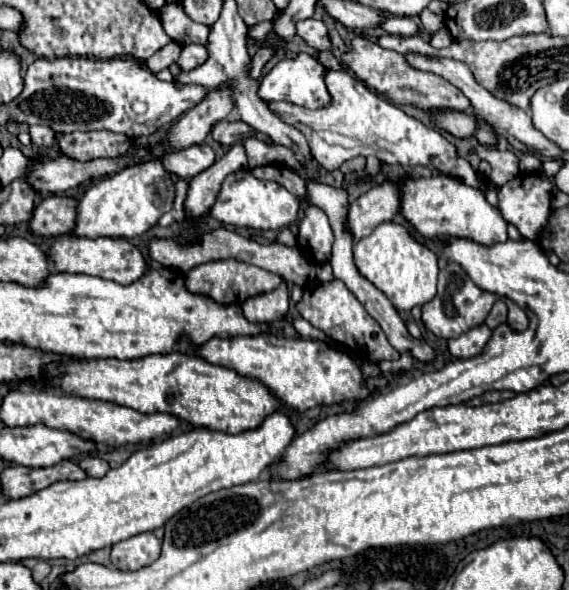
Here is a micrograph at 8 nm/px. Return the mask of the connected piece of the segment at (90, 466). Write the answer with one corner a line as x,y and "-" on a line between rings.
87,456
79,462
79,466
87,472
87,476
95,476
95,478
101,478
109,472
109,464
99,456

